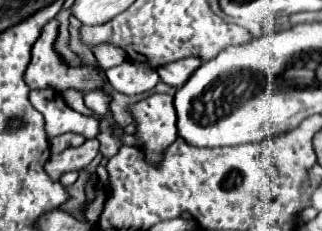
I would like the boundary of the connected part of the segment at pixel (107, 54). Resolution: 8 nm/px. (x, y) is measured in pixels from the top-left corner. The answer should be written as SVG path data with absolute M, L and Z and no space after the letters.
M102 43L94 49L94 57L98 61L98 65L102 69L110 69L110 67L116 67L118 63L124 63L128 57L124 51L120 51L116 45L108 45L108 43Z

